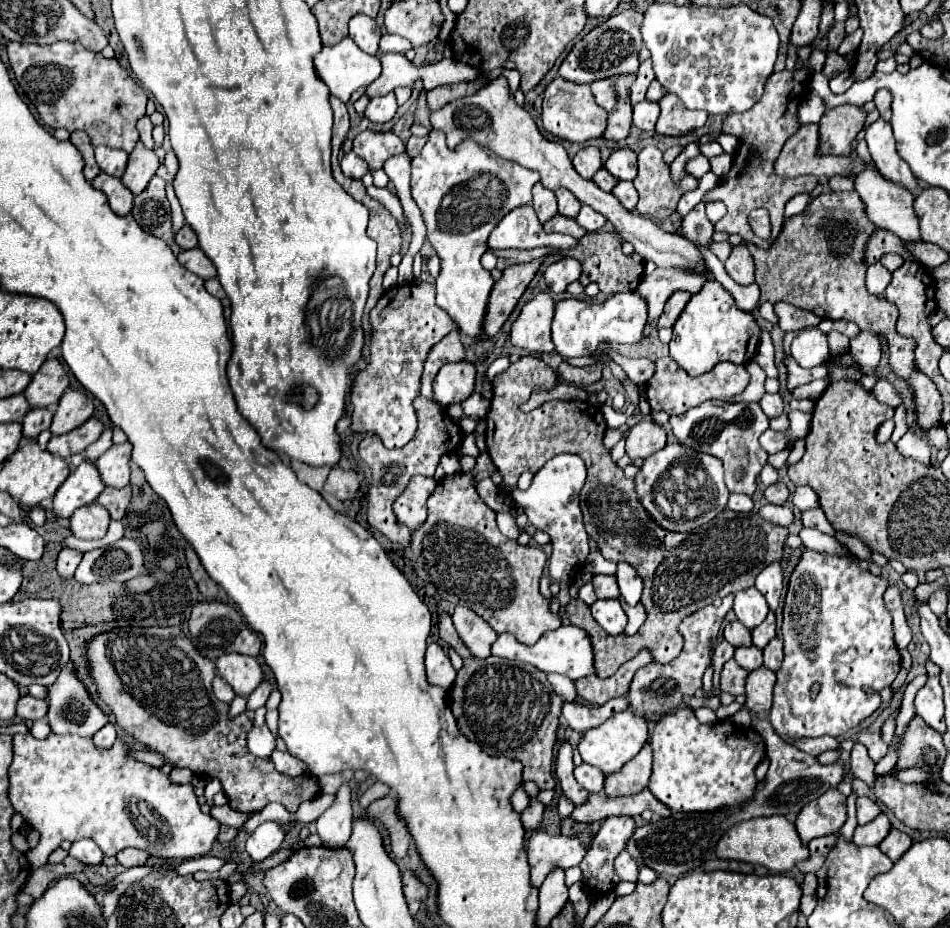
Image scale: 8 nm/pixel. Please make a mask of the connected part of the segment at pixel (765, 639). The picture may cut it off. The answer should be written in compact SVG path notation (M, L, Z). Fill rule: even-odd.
M769 612L767 618L765 618L765 622L751 630L751 636L753 636L753 644L755 646L765 648L775 638L775 614Z

